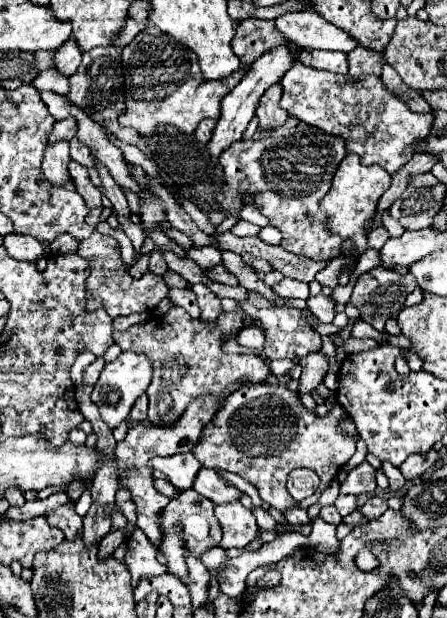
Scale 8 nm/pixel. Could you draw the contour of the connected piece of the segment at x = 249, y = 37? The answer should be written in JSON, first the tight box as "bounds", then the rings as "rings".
{"bounds":[231,20,299,68],"rings":[[[245,20],[239,23],[231,46],[243,68],[249,68],[259,56],[273,50],[275,46],[287,46],[291,54],[299,52],[299,46],[289,42],[281,32],[275,30],[275,24],[267,20]]]}

